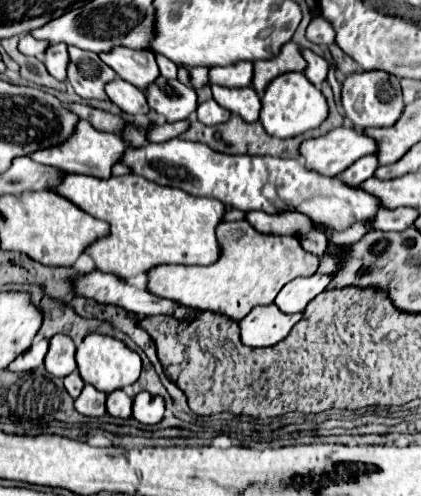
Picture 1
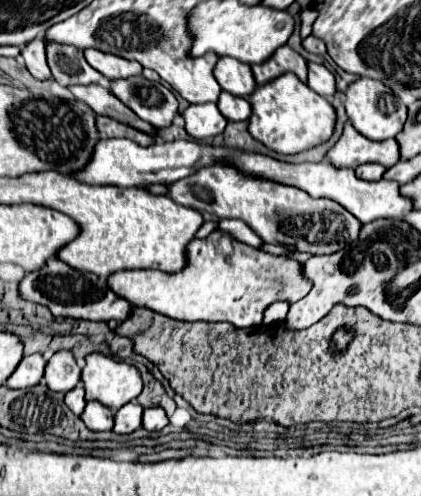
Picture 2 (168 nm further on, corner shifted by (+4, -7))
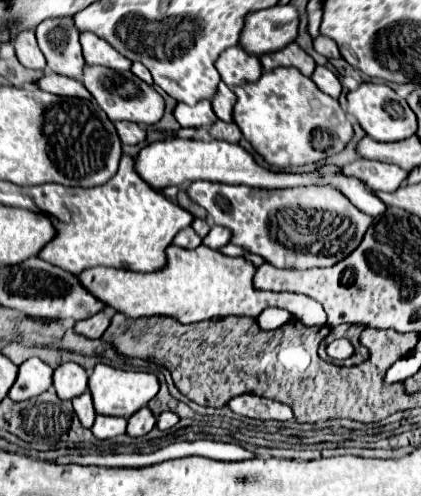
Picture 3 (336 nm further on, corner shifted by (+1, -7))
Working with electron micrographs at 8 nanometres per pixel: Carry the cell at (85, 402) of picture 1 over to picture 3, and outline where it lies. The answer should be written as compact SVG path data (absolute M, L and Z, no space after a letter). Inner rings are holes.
M97 415L95 425L91 427L97 439L113 439L117 435L123 435L125 429L127 429L127 419L109 419L105 415Z

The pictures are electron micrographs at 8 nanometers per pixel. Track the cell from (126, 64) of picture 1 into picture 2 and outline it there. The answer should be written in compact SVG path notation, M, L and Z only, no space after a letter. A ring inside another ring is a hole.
M84 51L88 63L100 71L104 77L112 79L128 79L128 77L136 77L142 75L142 65L138 61L126 61L118 55L110 55L110 53L102 53L102 51Z

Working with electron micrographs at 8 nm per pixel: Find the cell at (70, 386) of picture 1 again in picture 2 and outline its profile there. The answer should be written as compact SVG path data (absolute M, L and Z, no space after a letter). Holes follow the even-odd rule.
M78 383L74 389L70 389L66 393L66 405L68 409L74 413L74 415L80 415L84 411L84 405L86 405L86 399L84 399L84 387L82 383Z

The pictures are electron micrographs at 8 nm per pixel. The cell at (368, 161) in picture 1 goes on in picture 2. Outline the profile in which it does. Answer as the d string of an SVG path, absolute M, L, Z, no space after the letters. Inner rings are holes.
M364 163L356 169L356 175L360 179L366 179L366 181L378 181L384 171L386 171L386 167L382 167L378 163Z

